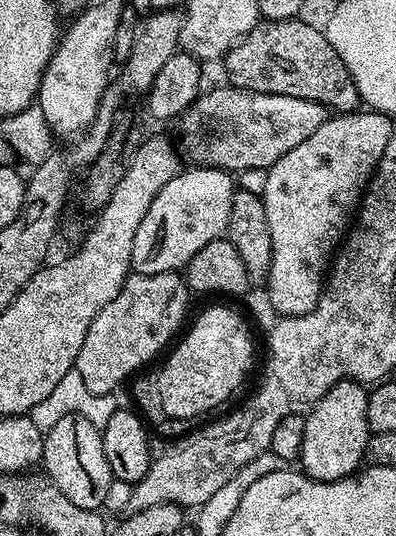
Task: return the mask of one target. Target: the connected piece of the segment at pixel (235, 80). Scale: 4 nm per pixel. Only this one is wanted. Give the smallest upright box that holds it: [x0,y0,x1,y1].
[223,18,362,112]

